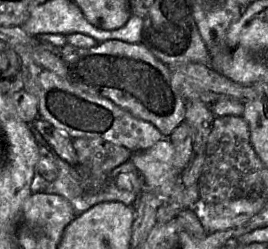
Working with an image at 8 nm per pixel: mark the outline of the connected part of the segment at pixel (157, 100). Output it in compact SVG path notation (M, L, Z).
M107 40L91 47L65 44L60 47L70 82L83 93L105 97L133 116L154 125L162 136L170 136L185 119L186 102L173 82L168 65L145 45Z

